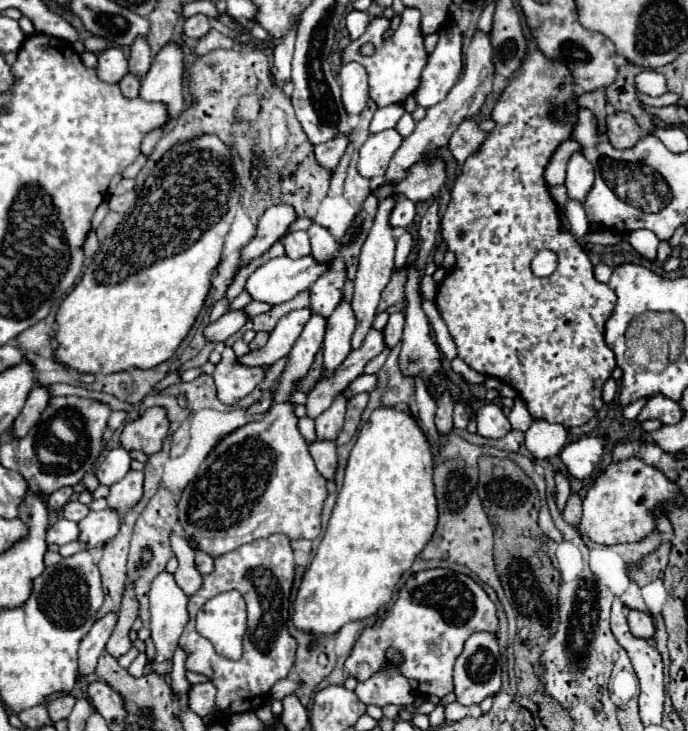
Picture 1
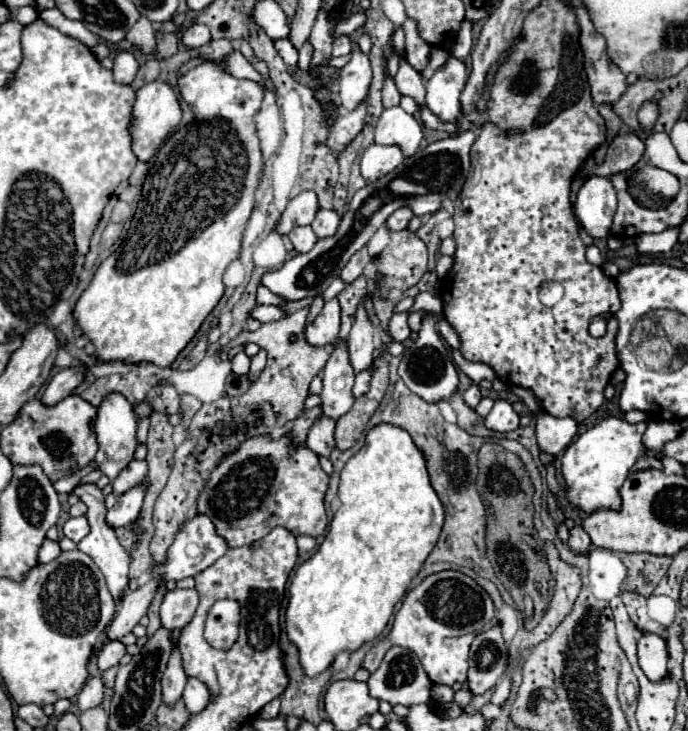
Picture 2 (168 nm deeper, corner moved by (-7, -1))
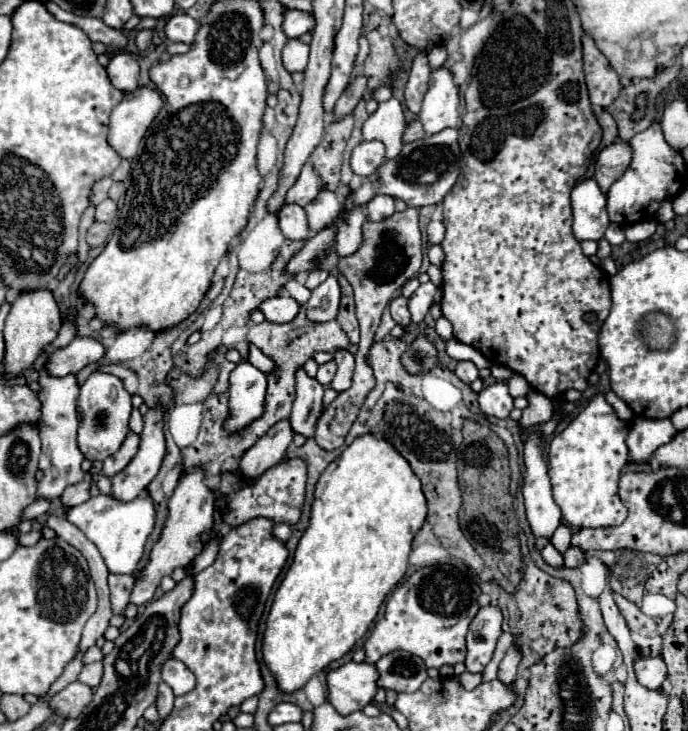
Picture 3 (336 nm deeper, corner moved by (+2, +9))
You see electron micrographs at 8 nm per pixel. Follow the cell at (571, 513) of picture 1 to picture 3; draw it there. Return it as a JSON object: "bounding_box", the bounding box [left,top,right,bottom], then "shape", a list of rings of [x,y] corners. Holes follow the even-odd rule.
{"bounding_box":[563,546,585,568],"shape":[[[569,546],[567,552],[563,554],[563,558],[565,558],[565,566],[573,568],[573,566],[579,566],[581,562],[585,562],[585,552],[577,546]]]}

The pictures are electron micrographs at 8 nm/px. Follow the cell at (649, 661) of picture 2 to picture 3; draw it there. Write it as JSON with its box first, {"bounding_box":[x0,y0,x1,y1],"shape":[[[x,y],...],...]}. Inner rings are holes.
{"bounding_box":[635,654,667,688],"shape":[[[639,654],[635,658],[635,674],[637,680],[647,686],[647,688],[661,688],[665,676],[667,676],[667,666],[661,656],[643,656]]]}

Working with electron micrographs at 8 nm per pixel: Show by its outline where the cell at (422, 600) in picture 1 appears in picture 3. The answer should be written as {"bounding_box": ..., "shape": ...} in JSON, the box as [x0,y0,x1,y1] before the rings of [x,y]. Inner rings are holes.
{"bounding_box":[365,564,481,668],"shape":[[[449,564],[419,568],[403,584],[399,584],[387,600],[385,618],[379,620],[365,640],[365,662],[375,664],[383,654],[405,650],[419,656],[427,668],[455,666],[465,660],[465,634],[475,618],[481,590],[479,586]]]}

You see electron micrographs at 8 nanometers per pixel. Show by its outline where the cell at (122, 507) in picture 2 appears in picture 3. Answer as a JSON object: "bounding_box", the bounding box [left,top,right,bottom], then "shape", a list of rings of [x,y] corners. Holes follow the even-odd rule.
{"bounding_box":[111,408,165,502],"shape":[[[151,408],[143,416],[145,428],[141,432],[141,446],[135,458],[113,476],[111,496],[125,502],[135,500],[145,486],[157,476],[161,460],[165,456],[165,436],[163,436],[163,408]]]}

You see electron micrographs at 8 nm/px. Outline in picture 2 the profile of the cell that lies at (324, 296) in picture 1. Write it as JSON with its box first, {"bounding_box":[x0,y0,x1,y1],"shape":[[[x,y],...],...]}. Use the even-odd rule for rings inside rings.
{"bounding_box":[340,246,372,282],"shape":[[[364,246],[362,250],[358,250],[352,258],[350,258],[350,262],[342,268],[342,274],[340,274],[340,278],[344,280],[344,282],[354,282],[360,274],[362,274],[362,270],[364,270],[364,266],[368,264],[372,260],[372,256],[368,254],[368,248]]]}

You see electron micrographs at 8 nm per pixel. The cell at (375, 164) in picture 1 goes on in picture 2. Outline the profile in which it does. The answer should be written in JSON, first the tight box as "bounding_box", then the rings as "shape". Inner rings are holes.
{"bounding_box":[360,144,404,182],"shape":[[[372,144],[364,150],[360,160],[360,170],[364,180],[376,182],[378,178],[390,174],[398,164],[404,162],[404,156],[398,146],[380,146]]]}

